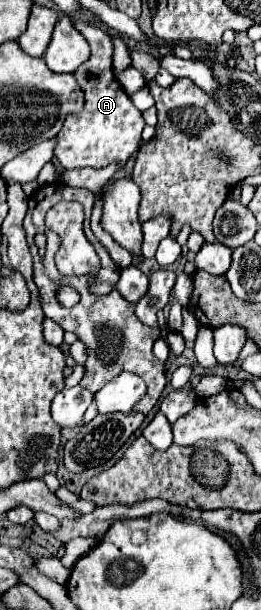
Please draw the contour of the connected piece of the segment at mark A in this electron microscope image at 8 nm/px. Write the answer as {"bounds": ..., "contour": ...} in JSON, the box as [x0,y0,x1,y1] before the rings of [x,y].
{"bounds":[55,20,145,168],"contour":[[[77,20],[75,28],[87,38],[91,44],[91,58],[77,68],[75,76],[79,86],[85,92],[85,108],[81,114],[67,116],[67,122],[59,136],[55,136],[55,158],[63,168],[105,168],[109,164],[117,164],[123,168],[131,156],[141,148],[141,132],[145,128],[145,120],[141,110],[137,110],[127,96],[127,92],[119,86],[113,74],[113,42],[111,36],[101,28],[87,22]]]}

